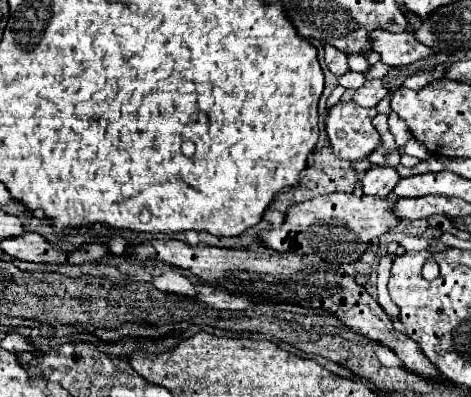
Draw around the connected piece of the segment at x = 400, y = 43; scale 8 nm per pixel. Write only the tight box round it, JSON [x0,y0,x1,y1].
[371,31,437,67]

